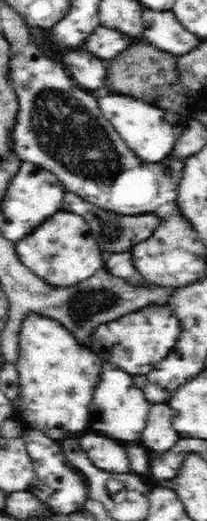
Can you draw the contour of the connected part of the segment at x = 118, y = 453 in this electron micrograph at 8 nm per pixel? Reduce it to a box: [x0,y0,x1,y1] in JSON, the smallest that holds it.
[82,431,130,474]

